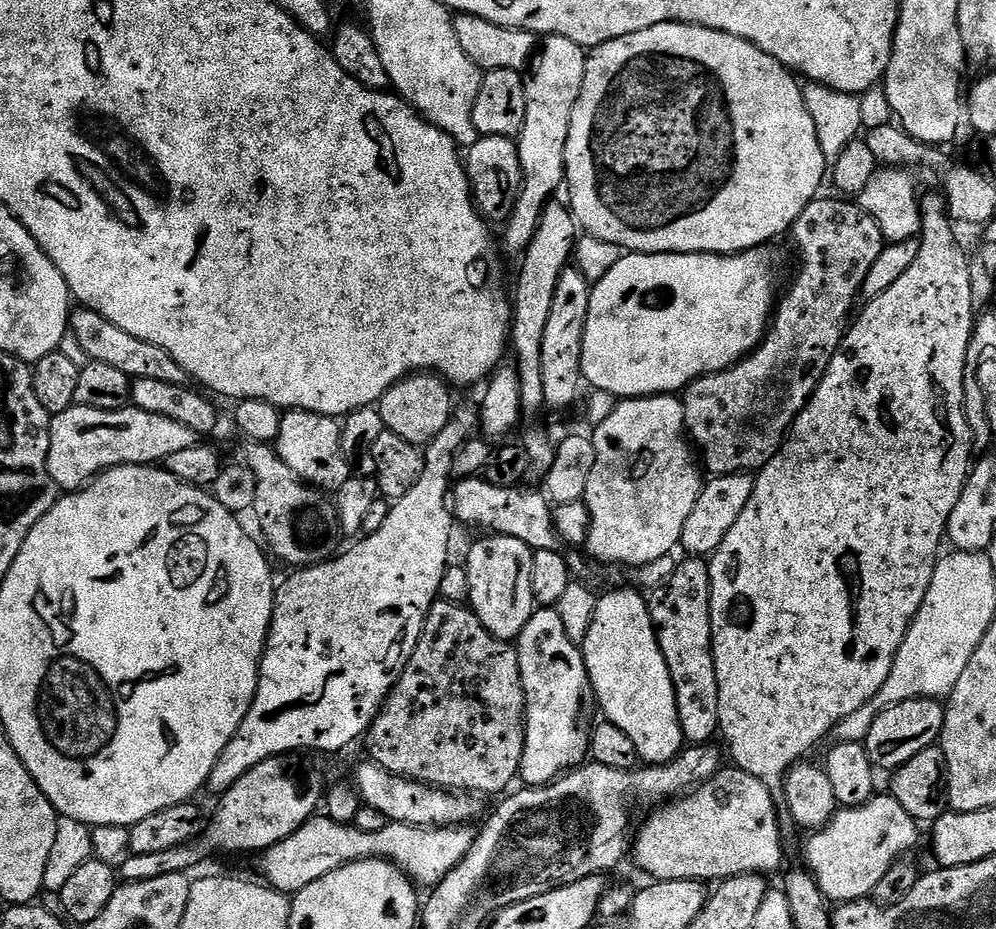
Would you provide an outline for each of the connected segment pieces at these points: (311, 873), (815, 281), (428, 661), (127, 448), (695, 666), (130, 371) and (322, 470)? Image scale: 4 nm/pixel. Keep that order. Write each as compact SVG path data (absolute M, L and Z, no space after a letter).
M317 814L294 830L290 838L263 853L263 879L277 892L295 894L310 886L310 882L318 882L318 878L326 878L326 874L347 864L359 860L389 860L417 885L435 886L464 861L468 851L476 844L478 836L472 830L468 826L419 828L390 822L382 830L367 832L358 830L355 824L334 822L326 814Z
M836 199L840 200L812 200L792 225L790 237L800 251L800 269L788 293L779 297L774 319L760 341L760 347L725 372L701 376L683 393L686 431L702 457L703 467L708 467L713 477L755 473L779 454L797 416L803 412L828 373L830 362L840 349L840 341L849 327L848 315L856 304L856 295L861 295L866 274L870 274L870 268L878 262L878 256L886 246L883 232L870 213L851 199Z
M443 598L437 599L436 603L432 605L432 609L428 611L424 632L420 635L420 641L414 654L408 660L406 670L399 673L396 687L388 693L388 699L384 701L380 715L373 720L371 728L366 733L367 740L368 752L372 755L369 757L396 776L404 776L407 780L419 780L422 784L431 784L434 788L442 788L457 794L479 794L481 797L489 798L488 796L497 795L496 797L499 797L501 794L507 793L513 787L511 784L517 783L525 740L525 698L517 649L509 641L500 640L492 634L471 607L455 604Z
M76 404L52 416L48 469L61 493L78 492L86 482L123 464L159 465L178 450L198 442L198 433L174 418L147 412L135 406L100 410Z
M684 558L684 561L673 570L672 577L665 582L664 588L658 589L650 596L648 610L652 614L656 638L660 642L660 649L674 682L684 739L692 746L707 745L711 741L708 739L720 732L720 691L712 653L712 574L709 565L700 558Z
M77 307L70 316L70 332L78 348L88 355L89 361L106 362L106 366L115 366L126 375L136 380L153 380L154 382L170 382L187 385L190 377L173 356L162 346L154 342L142 342L142 338L134 338L134 334L126 334L114 322L110 322L95 308Z
M299 410L285 411L282 430L274 442L274 447L278 455L290 466L293 474L311 487L335 490L353 475L354 468L348 465L350 456L344 444L342 424L337 417Z

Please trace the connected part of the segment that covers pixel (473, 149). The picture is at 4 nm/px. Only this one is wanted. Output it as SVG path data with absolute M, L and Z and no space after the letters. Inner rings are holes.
M481 136L467 149L466 167L476 211L485 221L493 225L496 223L497 226L503 225L512 217L512 211L520 197L520 188L524 185L524 171L517 141L507 136Z

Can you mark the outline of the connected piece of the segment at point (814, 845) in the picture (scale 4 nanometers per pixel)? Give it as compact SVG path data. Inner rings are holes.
M891 794L873 795L867 804L857 808L841 807L836 816L825 828L813 831L808 840L807 871L815 877L821 891L829 901L847 902L849 900L867 900L879 889L882 878L916 844L920 832L918 821Z

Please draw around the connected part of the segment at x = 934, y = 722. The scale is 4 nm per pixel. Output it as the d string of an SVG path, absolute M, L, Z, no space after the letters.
M903 700L900 704L889 704L877 711L876 720L870 726L866 737L868 756L877 769L901 768L914 754L922 754L922 750L933 747L944 732L945 705L935 700Z

